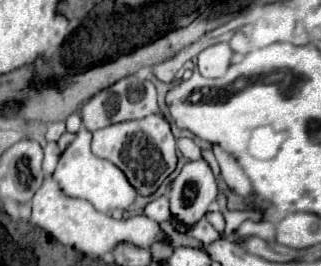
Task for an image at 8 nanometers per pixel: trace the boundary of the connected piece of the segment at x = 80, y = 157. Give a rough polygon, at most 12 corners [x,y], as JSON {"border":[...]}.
{"border":[[85,128],[61,154],[61,192],[99,212],[129,208],[135,188],[91,152]]}

